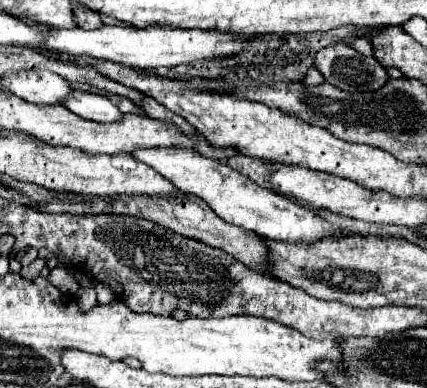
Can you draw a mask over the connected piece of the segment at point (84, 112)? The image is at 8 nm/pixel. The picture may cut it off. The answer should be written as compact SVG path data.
M71 91L69 99L63 103L71 113L77 113L83 119L97 121L97 123L113 123L121 119L121 111L103 95L85 93L85 91Z

